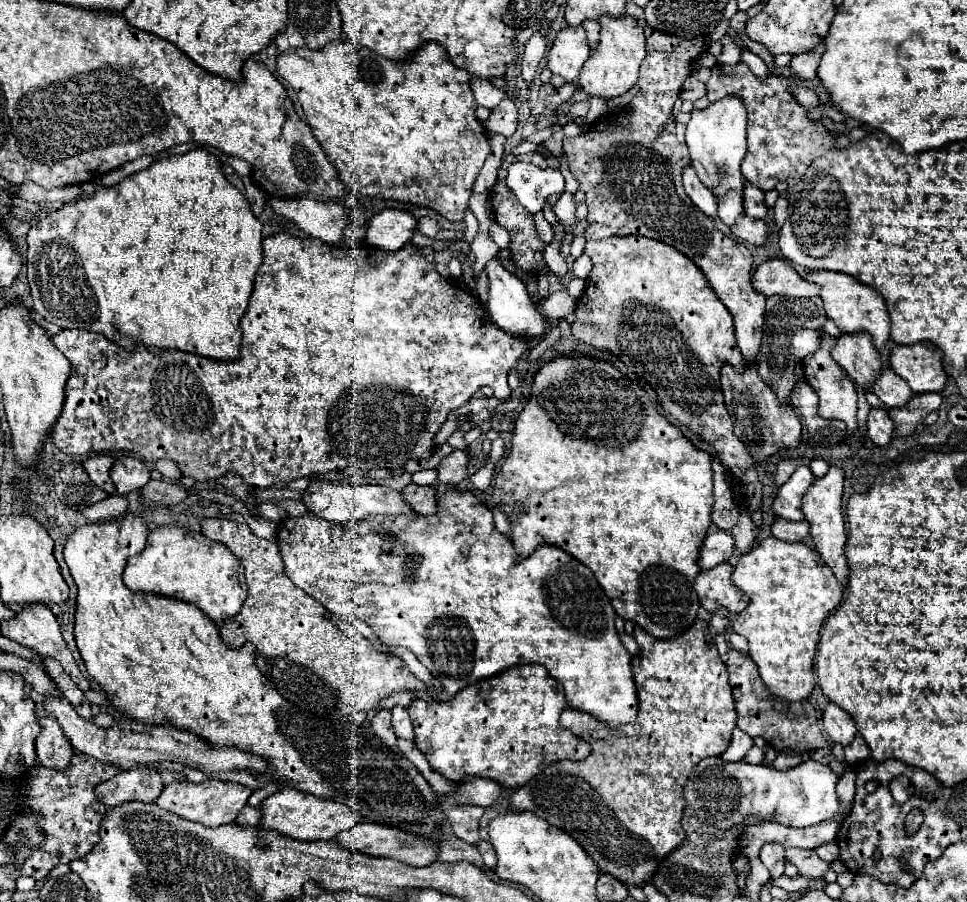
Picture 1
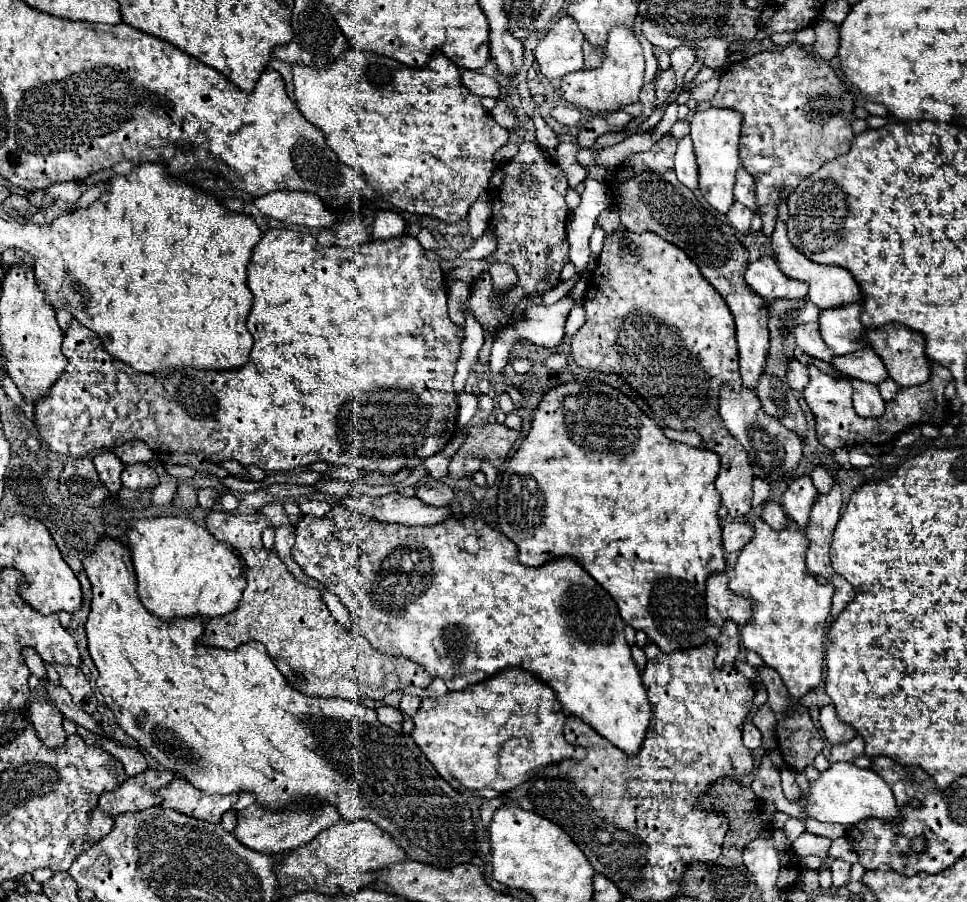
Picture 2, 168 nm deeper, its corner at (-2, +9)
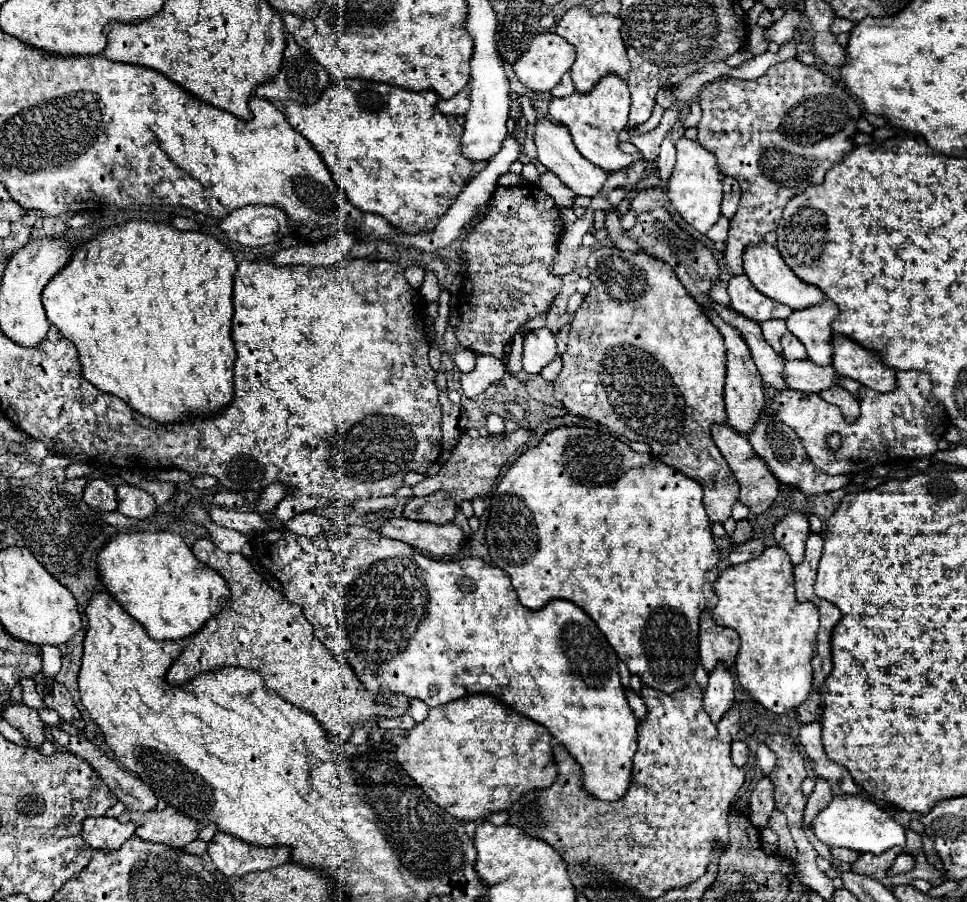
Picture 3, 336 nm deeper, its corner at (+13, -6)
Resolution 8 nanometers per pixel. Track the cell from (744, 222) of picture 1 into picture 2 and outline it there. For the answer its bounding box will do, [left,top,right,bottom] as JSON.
[727,202,753,234]

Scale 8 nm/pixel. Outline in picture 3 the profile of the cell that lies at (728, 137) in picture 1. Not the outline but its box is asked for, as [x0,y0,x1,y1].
[668,137,722,233]

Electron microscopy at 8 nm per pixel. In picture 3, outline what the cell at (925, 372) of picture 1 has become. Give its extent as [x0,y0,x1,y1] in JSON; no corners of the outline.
[832,335,896,393]

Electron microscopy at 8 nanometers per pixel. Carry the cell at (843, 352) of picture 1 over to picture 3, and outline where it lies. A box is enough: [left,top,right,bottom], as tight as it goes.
[786,299,838,365]

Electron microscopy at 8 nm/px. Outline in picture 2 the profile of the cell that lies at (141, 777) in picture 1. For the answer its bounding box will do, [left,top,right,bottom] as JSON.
[99,770,175,818]

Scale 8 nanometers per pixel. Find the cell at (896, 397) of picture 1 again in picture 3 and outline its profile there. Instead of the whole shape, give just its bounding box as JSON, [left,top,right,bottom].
[784,361,840,393]

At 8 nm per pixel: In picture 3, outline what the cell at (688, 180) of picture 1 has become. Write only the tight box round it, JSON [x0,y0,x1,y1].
[656,139,676,185]

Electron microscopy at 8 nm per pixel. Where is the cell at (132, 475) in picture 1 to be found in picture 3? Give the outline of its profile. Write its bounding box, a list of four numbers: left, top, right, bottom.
[116,485,156,519]

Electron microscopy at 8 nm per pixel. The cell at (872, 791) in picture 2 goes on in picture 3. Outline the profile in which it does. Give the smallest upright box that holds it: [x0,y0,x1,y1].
[812,795,904,855]

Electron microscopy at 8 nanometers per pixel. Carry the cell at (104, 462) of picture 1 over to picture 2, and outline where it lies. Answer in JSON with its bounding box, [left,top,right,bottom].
[93,452,125,494]

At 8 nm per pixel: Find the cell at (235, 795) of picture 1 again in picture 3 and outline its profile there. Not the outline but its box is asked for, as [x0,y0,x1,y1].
[130,807,202,847]

